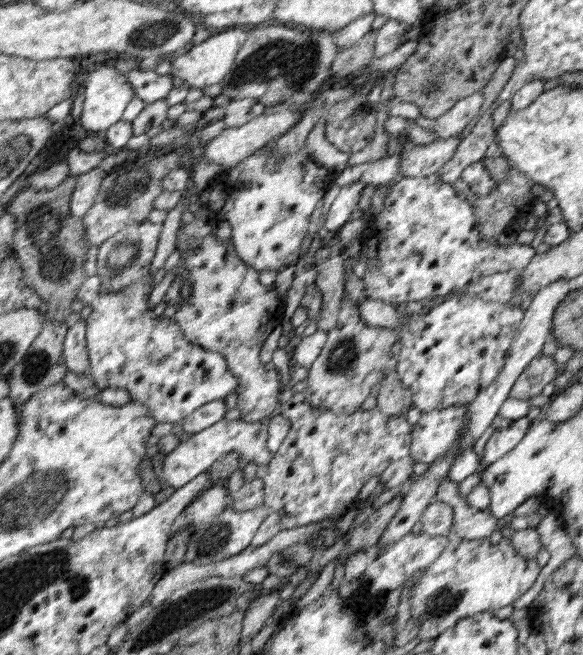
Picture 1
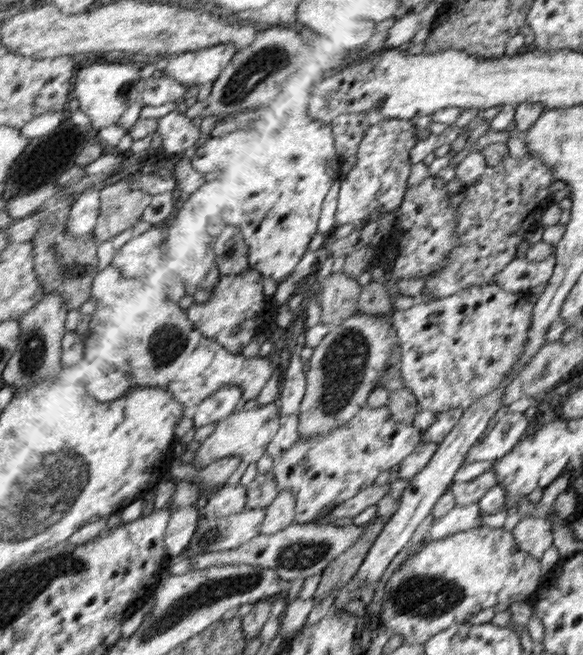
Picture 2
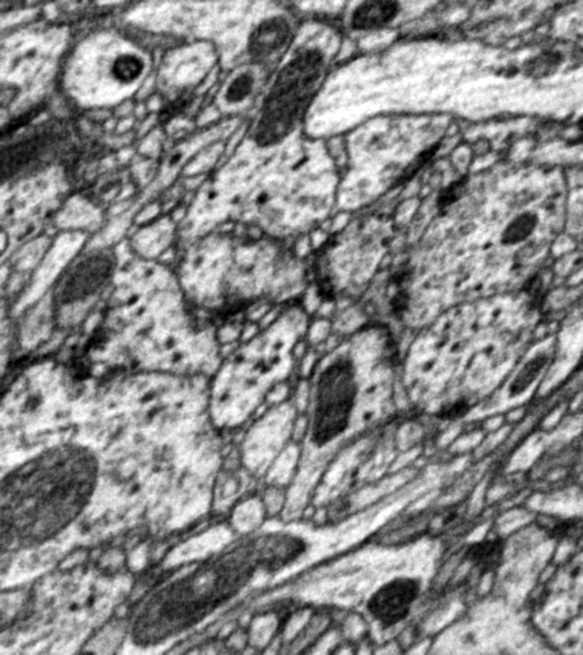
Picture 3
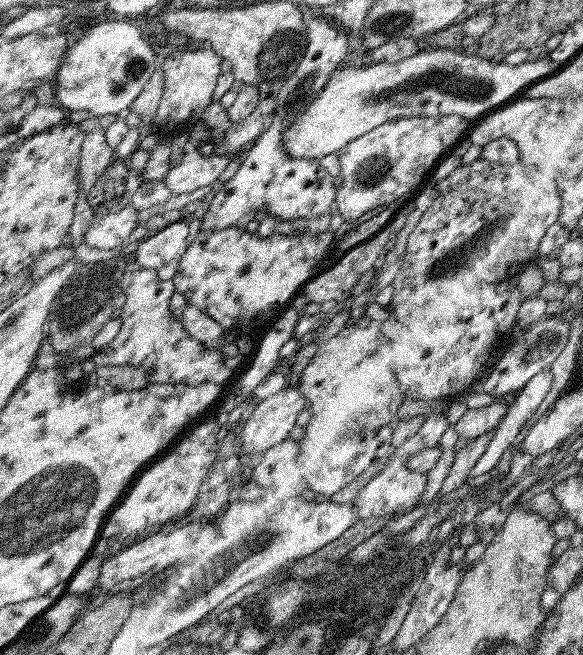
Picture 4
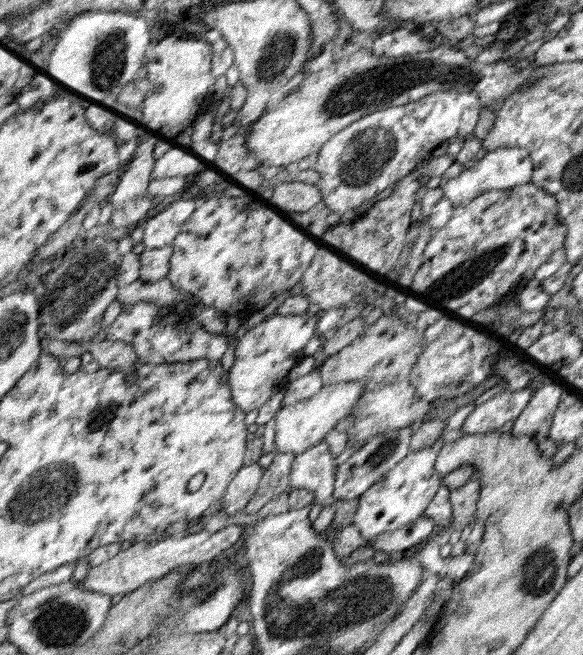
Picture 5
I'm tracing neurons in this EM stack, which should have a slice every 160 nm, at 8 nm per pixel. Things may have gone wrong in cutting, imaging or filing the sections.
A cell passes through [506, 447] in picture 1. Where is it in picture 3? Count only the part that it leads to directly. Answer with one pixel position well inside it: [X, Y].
[178, 607]

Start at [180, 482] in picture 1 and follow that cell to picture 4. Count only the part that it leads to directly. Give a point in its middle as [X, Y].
[269, 424]

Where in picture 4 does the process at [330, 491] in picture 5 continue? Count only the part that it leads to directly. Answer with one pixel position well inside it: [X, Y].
[277, 464]

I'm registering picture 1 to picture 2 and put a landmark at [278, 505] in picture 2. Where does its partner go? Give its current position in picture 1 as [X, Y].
[275, 509]

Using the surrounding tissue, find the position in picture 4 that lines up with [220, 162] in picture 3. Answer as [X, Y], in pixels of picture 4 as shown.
[225, 174]

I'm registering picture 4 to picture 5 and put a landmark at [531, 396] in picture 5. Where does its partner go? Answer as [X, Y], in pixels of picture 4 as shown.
[518, 399]

